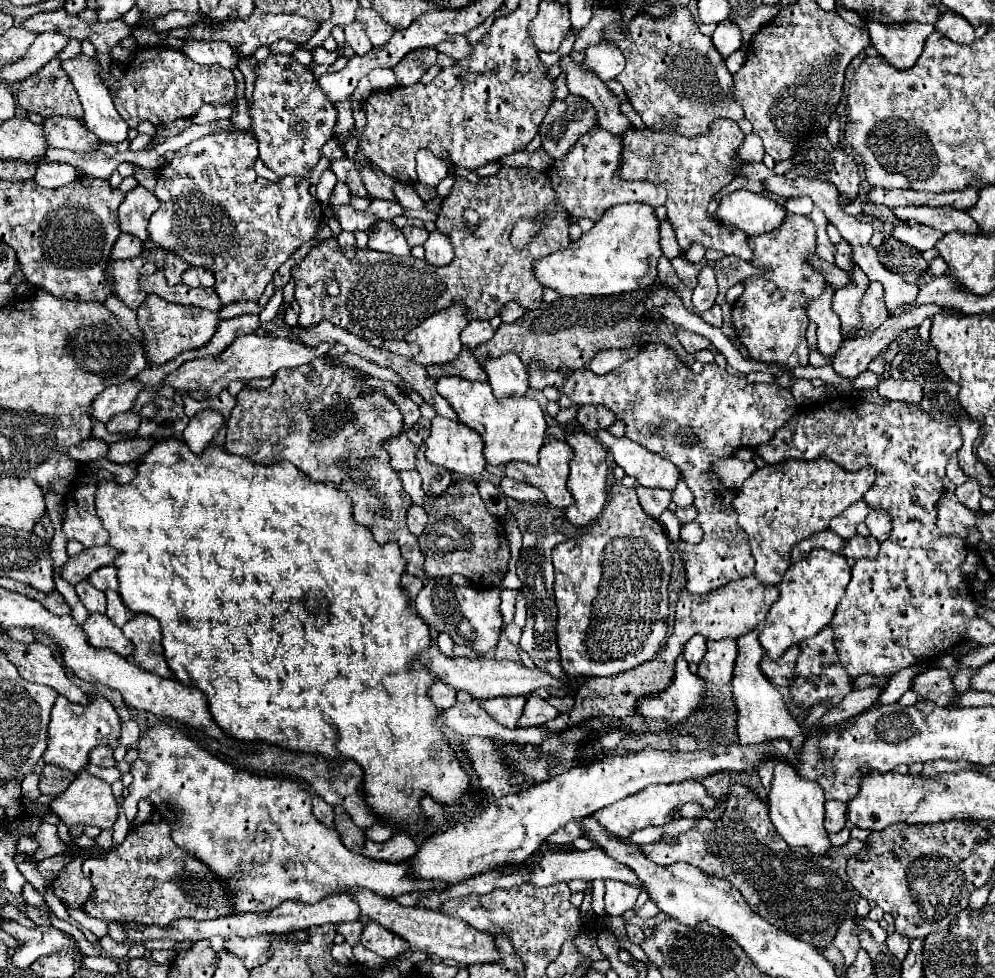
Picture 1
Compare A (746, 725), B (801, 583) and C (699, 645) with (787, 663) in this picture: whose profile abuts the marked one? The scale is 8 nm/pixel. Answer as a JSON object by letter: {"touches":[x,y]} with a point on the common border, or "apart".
{"A":{"touches":[765,676]},"B":{"touches":[781,654]},"C":"apart"}

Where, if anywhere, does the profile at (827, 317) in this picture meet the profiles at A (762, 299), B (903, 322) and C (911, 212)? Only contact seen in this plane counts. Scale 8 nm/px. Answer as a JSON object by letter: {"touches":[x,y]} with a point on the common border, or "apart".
{"A":{"touches":[809,300]},"B":{"touches":[839,348]},"C":"apart"}

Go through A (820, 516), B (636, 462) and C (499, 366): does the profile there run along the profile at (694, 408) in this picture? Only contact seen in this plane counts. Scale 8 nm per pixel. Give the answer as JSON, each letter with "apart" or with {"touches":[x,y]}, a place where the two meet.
{"A":{"touches":[743,531]},"B":{"touches":[656,453]},"C":{"touches":[527,376]}}

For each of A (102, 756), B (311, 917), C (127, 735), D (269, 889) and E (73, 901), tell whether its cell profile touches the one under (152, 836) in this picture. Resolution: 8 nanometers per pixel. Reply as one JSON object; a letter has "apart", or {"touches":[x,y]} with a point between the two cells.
{"A":"apart","B":{"touches":[177,919]},"C":"apart","D":{"touches":[201,861]},"E":{"touches":[89,879]}}

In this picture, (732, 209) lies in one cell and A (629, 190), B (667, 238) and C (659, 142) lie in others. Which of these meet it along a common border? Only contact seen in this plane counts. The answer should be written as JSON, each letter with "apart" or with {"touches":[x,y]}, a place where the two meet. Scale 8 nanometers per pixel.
{"A":"apart","B":"apart","C":{"touches":[731,226]}}

